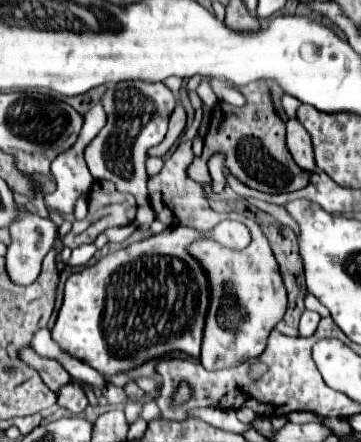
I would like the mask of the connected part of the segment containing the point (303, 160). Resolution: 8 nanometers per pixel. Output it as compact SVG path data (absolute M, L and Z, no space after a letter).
M297 119L287 121L287 147L289 147L295 163L299 163L299 167L309 169L309 171L315 169L311 135L303 129L303 125Z

